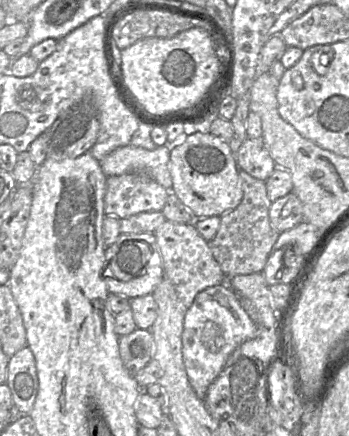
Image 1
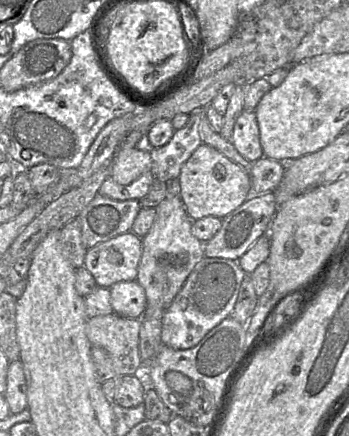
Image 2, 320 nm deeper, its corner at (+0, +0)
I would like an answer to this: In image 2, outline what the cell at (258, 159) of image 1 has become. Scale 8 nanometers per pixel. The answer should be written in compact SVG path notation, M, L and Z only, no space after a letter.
M243 110L237 118L233 129L232 144L238 153L251 163L264 157L255 111Z

